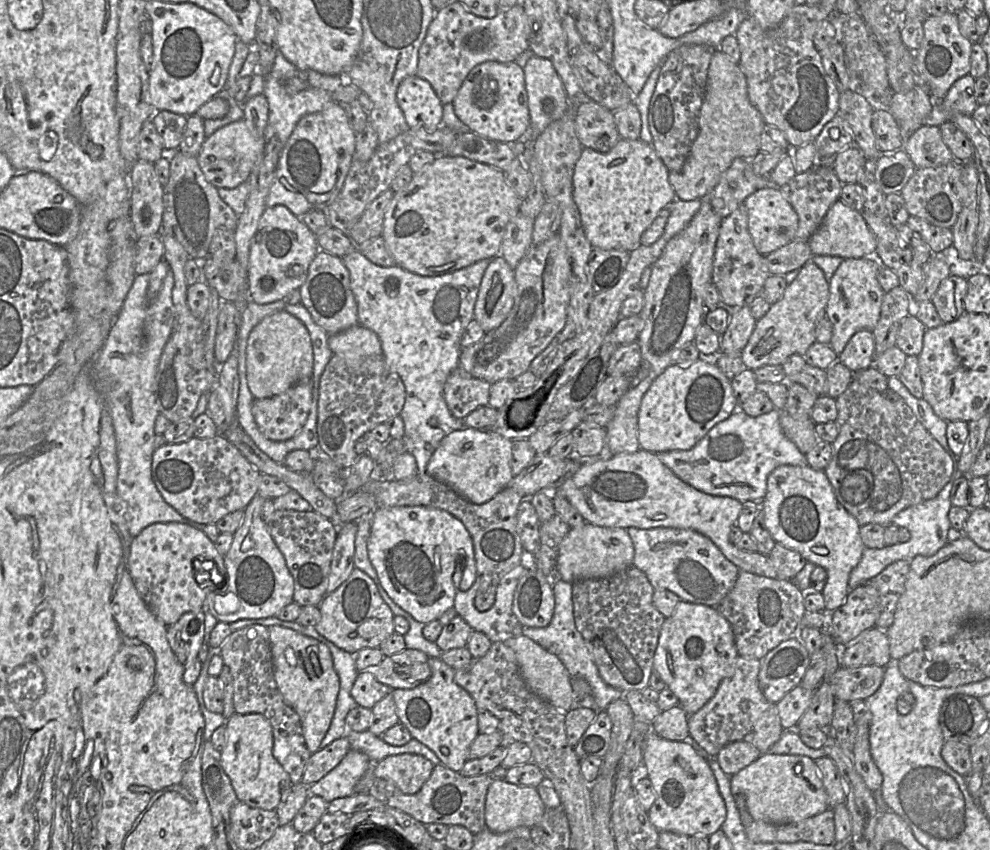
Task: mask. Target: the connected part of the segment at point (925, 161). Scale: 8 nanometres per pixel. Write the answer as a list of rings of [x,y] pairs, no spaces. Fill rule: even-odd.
[[[922,125],[905,140],[902,149],[908,154],[917,169],[942,166],[954,160],[950,149],[942,139],[939,126]]]

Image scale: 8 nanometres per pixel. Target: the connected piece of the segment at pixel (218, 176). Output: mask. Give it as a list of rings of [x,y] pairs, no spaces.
[[[241,119],[218,129],[207,137],[196,158],[210,184],[217,189],[234,189],[249,179],[253,167],[264,156],[265,146],[265,135],[258,133],[251,124]]]

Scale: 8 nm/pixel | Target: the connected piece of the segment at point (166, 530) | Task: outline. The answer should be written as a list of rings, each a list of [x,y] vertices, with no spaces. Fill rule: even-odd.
[[[179,522],[153,523],[134,537],[128,570],[141,598],[167,626],[176,623],[186,612],[204,611],[209,589],[223,586],[227,581],[225,559],[215,543],[202,530]],[[194,559],[199,559],[204,566],[204,571],[196,571],[196,575]],[[216,570],[221,572],[222,581],[216,578]]]

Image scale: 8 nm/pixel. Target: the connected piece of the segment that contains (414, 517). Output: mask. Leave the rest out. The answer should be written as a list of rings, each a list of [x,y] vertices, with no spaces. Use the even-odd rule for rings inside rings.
[[[427,506],[377,507],[370,518],[371,529],[367,544],[369,560],[389,597],[416,621],[427,624],[438,620],[446,610],[454,606],[456,593],[467,591],[474,584],[477,569],[471,535],[464,524],[446,510]],[[459,563],[462,563],[463,575],[456,588],[453,575]]]

